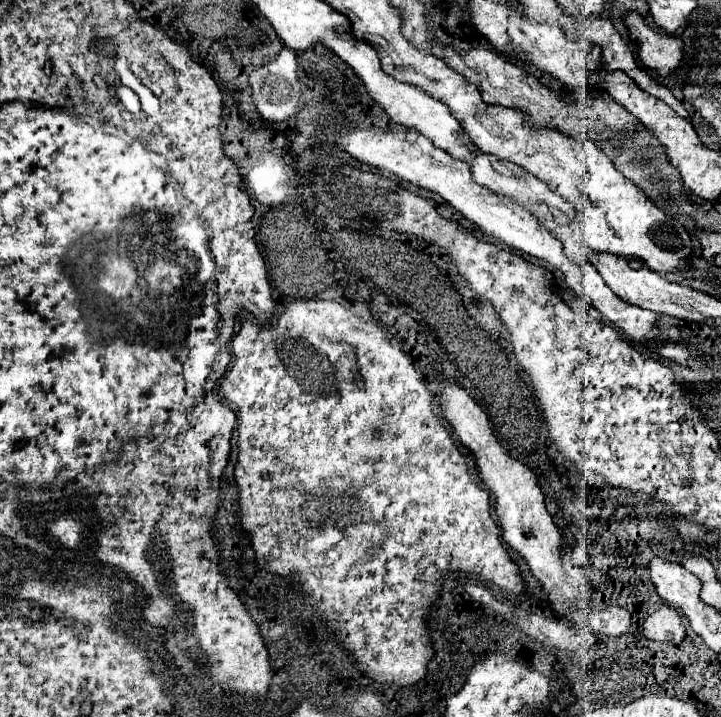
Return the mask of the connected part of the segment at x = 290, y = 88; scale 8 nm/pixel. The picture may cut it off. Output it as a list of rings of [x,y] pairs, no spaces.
[[[282,49],[274,61],[256,67],[248,77],[248,85],[252,89],[252,101],[256,105],[256,111],[262,115],[262,119],[276,123],[288,121],[300,113],[302,87],[296,75],[296,53],[292,49]]]

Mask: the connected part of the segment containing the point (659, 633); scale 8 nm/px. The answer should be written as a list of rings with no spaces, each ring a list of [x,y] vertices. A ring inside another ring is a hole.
[[[664,603],[656,605],[654,611],[644,615],[640,629],[646,639],[654,639],[654,641],[680,643],[684,639],[684,625],[680,615]]]

